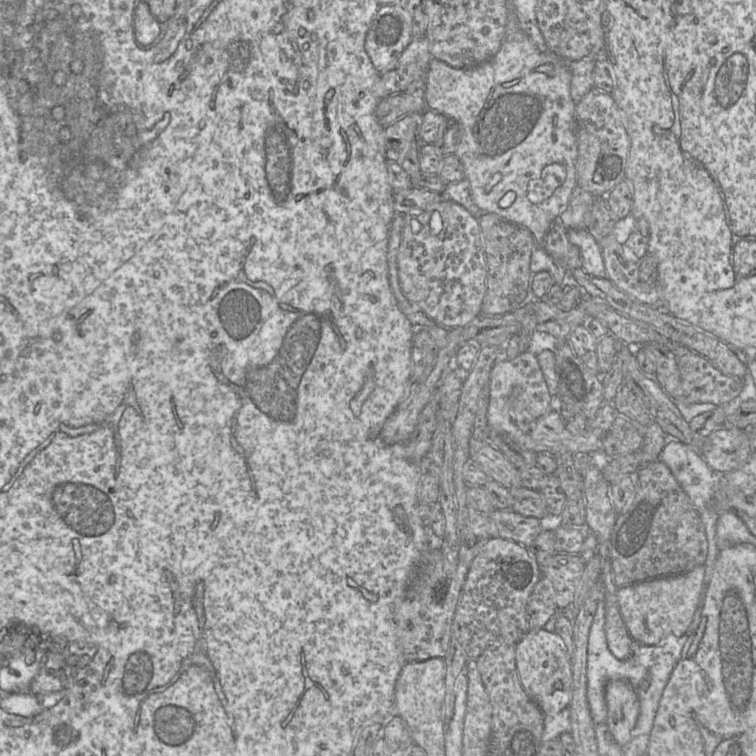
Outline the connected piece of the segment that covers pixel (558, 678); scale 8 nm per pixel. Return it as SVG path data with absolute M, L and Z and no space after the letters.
M544 628L530 629L516 645L516 666L521 684L544 715L567 708L572 698L572 664L561 637Z

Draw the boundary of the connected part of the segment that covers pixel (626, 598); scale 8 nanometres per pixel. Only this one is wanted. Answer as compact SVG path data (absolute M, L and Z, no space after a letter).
M703 564L684 574L661 576L618 588L620 613L631 638L645 645L656 645L668 636L682 636L697 609L704 574Z

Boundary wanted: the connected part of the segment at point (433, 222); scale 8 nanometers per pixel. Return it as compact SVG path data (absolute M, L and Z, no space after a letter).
M443 200L432 204L419 213L400 213L404 215L404 227L401 233L401 245L398 249L397 263L399 267L399 286L402 294L412 306L417 306L428 318L444 328L463 327L471 323L481 314L481 307L487 289L487 263L478 219L460 204L452 200Z

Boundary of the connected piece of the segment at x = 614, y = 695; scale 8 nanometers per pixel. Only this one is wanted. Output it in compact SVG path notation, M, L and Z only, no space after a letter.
M611 680L605 688L607 705L606 723L622 748L631 739L632 730L639 715L639 701L631 684L623 680Z

